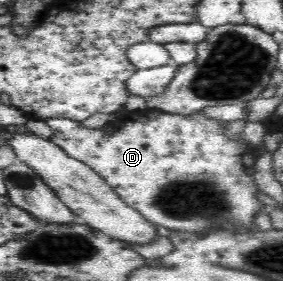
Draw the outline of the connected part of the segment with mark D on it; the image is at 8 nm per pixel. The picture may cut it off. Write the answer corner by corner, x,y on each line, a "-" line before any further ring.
163,112
163,114
158,114
158,118
148,118
148,120
112,121
101,128
96,128
96,130
92,130
92,128
76,128
72,132
56,132
52,142
62,147
66,154
70,155
70,158
86,163
92,170
100,174
128,206
138,210
146,220
150,220
154,224
160,224
160,226
170,228
170,230
188,230
188,232
202,232
202,230
208,230
212,226
226,226
226,224
232,224
232,222
250,222
250,227
254,227
254,217
260,208
263,207
261,201
263,195
252,180
252,175
255,172
255,146
249,144
244,136
240,140
230,140
225,134
221,133
223,124
226,124
226,122
204,117
204,115
180,116
180,114

